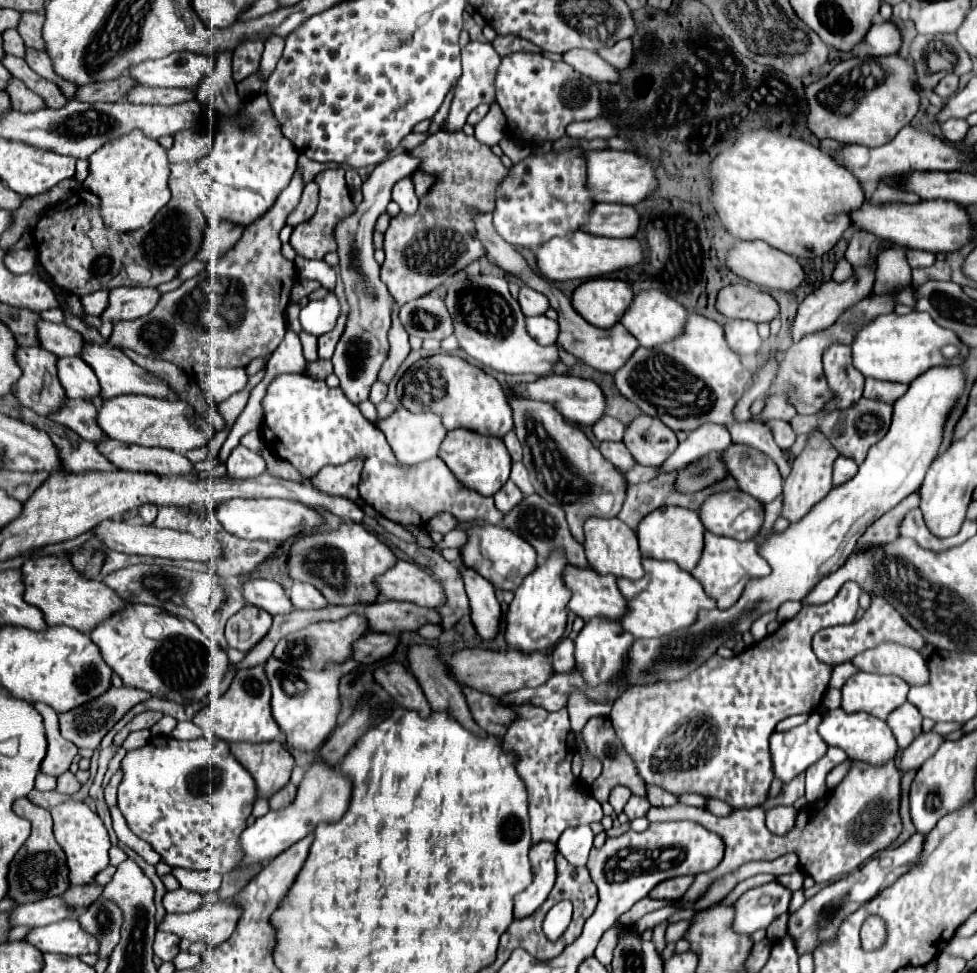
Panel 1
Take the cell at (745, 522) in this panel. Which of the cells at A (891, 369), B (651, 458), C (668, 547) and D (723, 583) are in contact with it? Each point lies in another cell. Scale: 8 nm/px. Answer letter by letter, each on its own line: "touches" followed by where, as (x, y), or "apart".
A: apart
B: apart
C: touches (702, 522)
D: touches (729, 536)

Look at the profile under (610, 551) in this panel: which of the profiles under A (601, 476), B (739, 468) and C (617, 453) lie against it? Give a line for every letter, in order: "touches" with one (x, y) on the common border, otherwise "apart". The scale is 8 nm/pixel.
A: touches (594, 517)
B: apart
C: apart

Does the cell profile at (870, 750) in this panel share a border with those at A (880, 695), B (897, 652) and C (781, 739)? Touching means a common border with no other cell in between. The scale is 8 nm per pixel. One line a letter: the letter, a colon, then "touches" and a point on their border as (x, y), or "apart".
A: touches (863, 711)
B: apart
C: touches (818, 732)

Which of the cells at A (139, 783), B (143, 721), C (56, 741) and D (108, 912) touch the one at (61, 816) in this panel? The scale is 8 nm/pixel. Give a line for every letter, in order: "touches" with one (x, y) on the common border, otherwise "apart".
A: apart
B: apart
C: apart
D: apart

